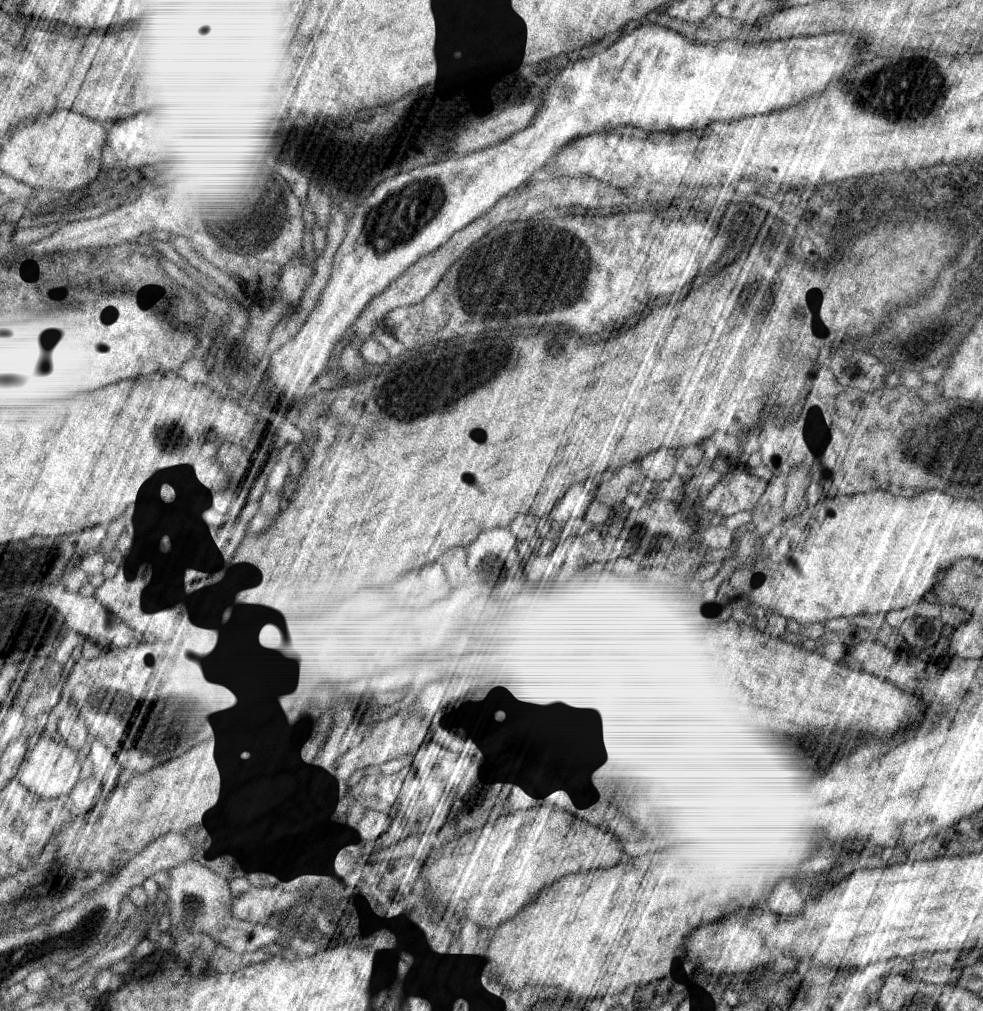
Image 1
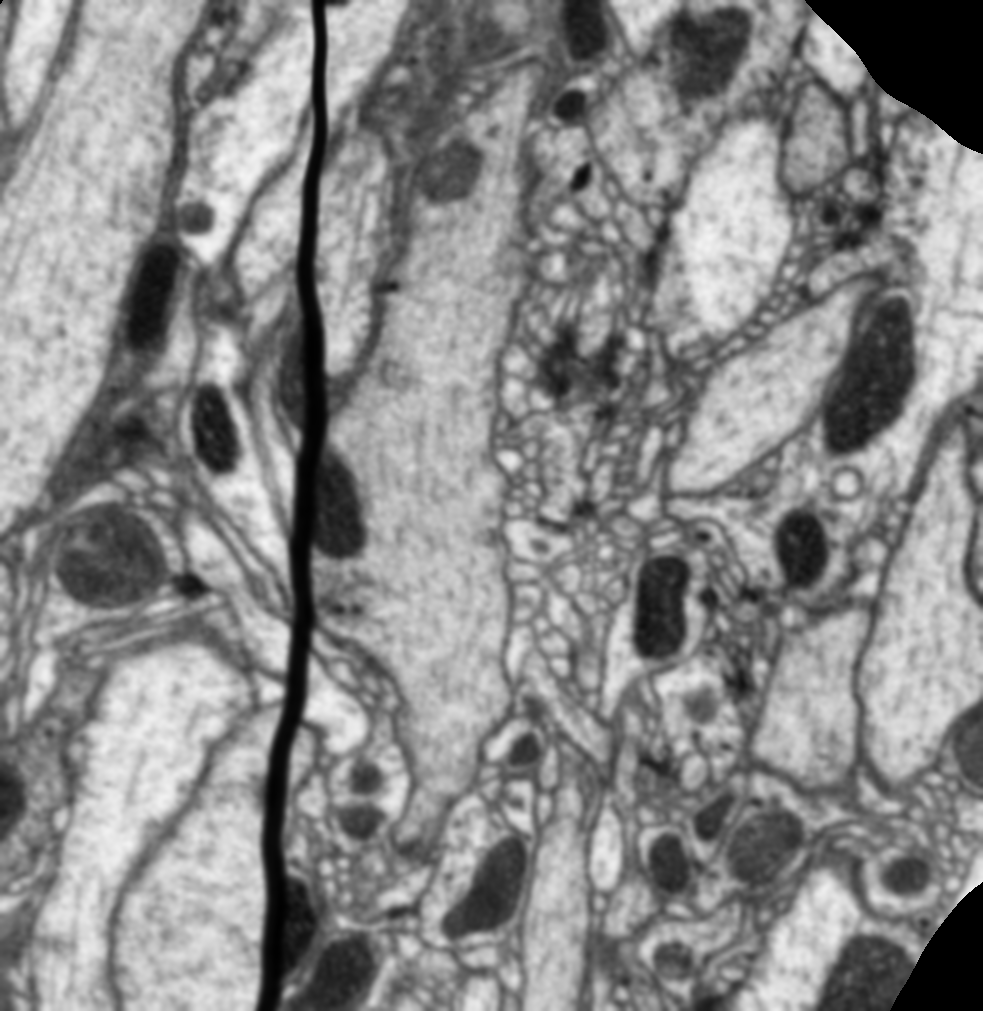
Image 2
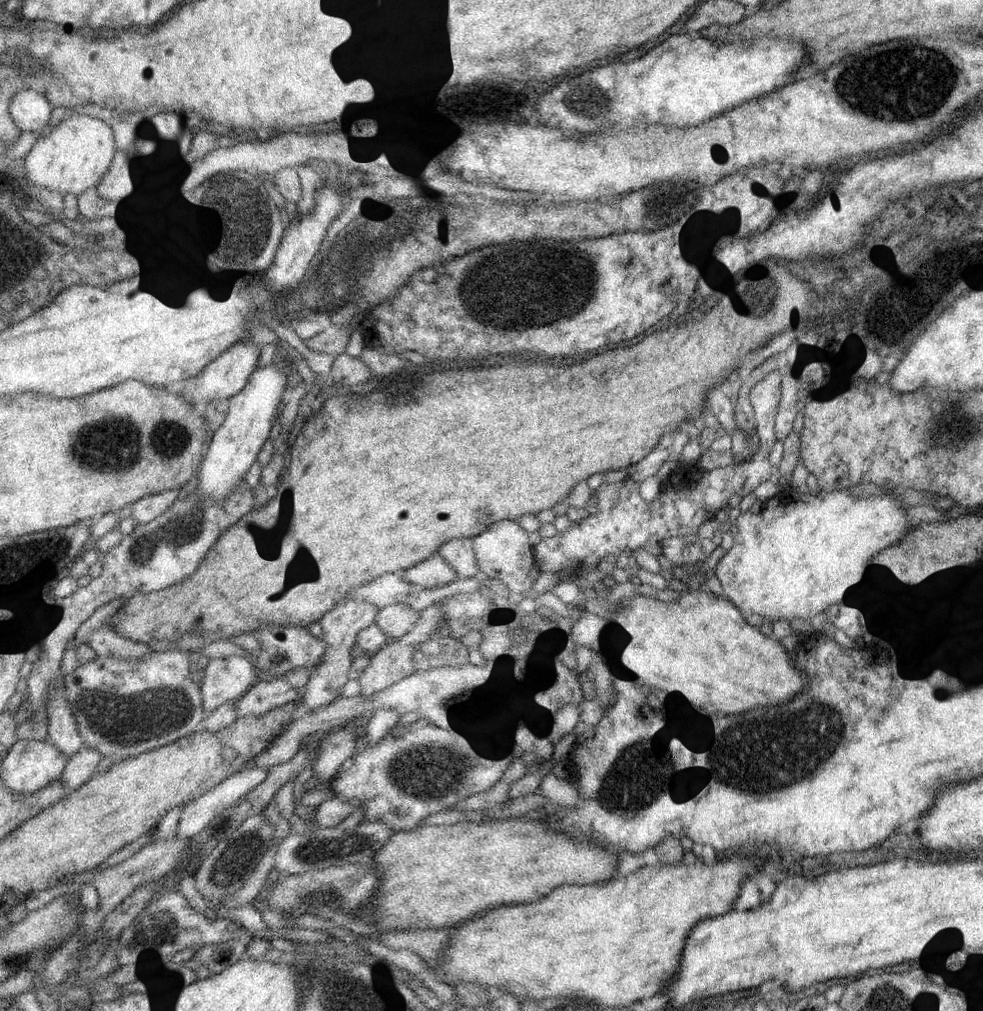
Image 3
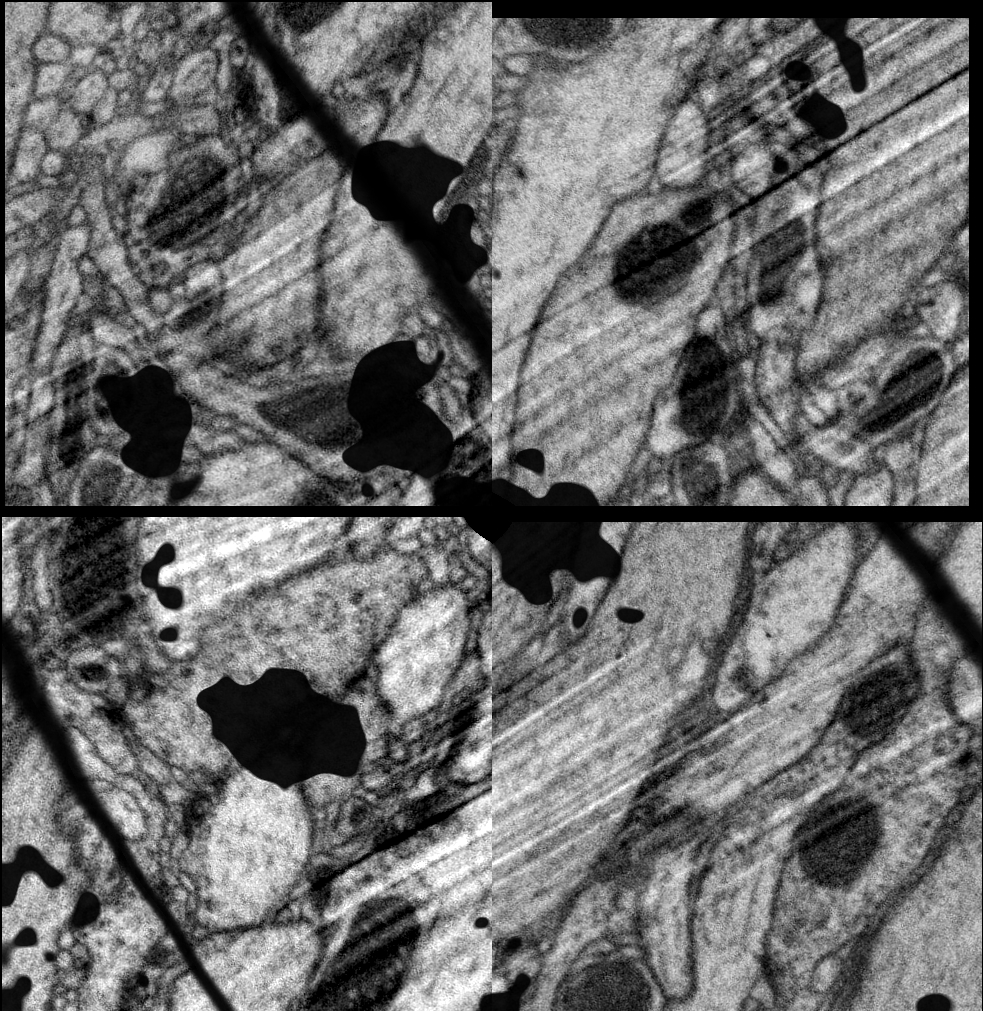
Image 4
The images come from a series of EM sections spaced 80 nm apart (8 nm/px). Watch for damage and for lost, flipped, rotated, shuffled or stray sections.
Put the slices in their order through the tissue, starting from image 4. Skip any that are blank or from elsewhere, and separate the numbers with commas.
4, 3, 2, 1

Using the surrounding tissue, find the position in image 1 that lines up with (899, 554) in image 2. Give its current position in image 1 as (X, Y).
(662, 861)

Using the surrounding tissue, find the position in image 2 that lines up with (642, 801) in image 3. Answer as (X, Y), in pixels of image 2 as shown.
(824, 559)

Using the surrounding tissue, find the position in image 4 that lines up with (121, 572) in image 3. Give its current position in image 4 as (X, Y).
(776, 323)

